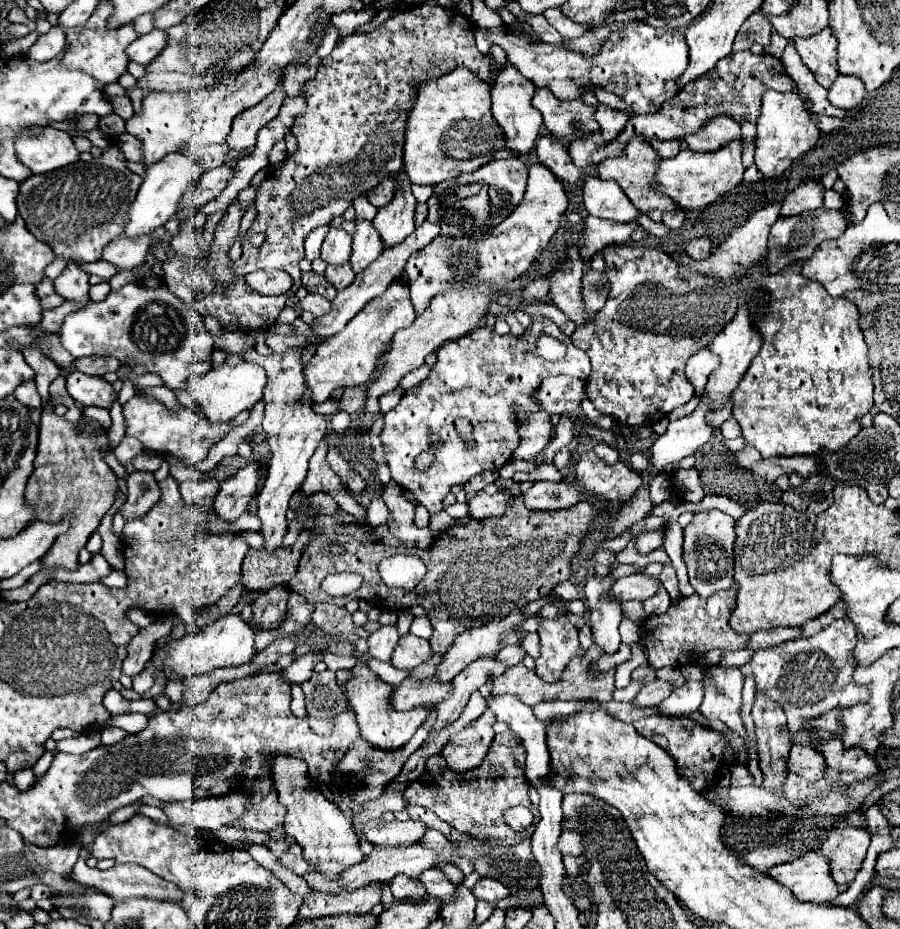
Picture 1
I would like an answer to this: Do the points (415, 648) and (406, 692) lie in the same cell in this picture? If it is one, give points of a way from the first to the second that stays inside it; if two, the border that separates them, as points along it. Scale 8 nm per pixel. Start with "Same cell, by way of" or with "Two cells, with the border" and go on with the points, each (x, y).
Two cells, with the border (410, 672), (413, 669), (416, 669), (420, 664), (422, 664), (422, 662), (428, 661), (432, 657), (432, 654), (434, 652)

